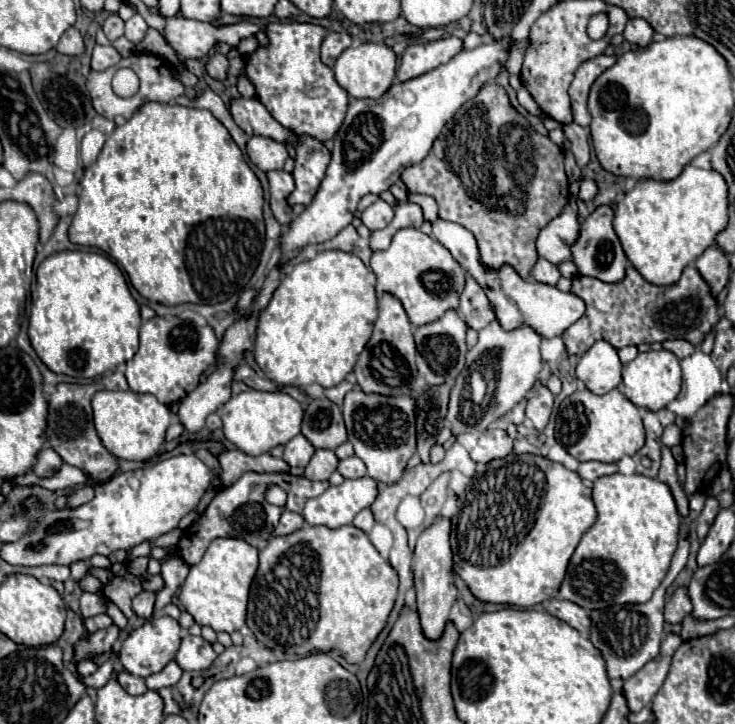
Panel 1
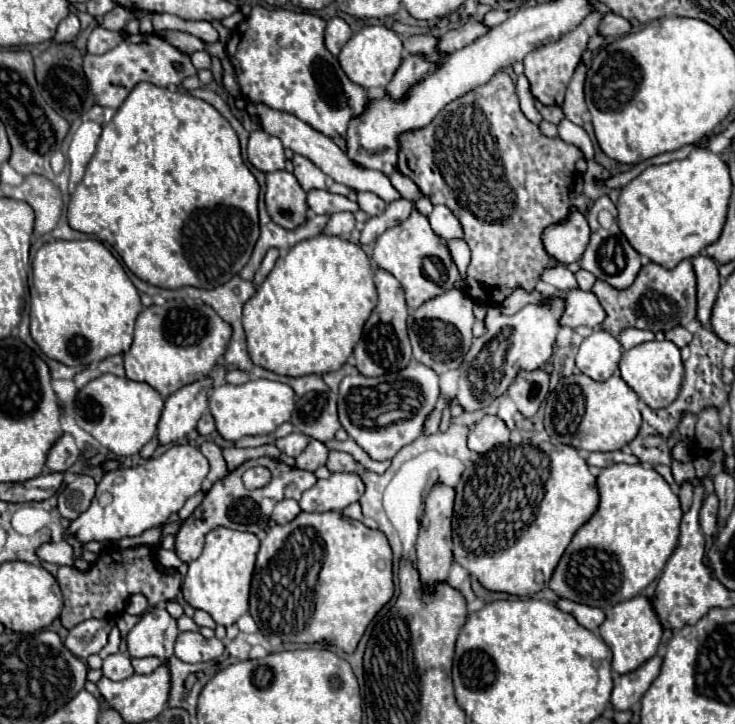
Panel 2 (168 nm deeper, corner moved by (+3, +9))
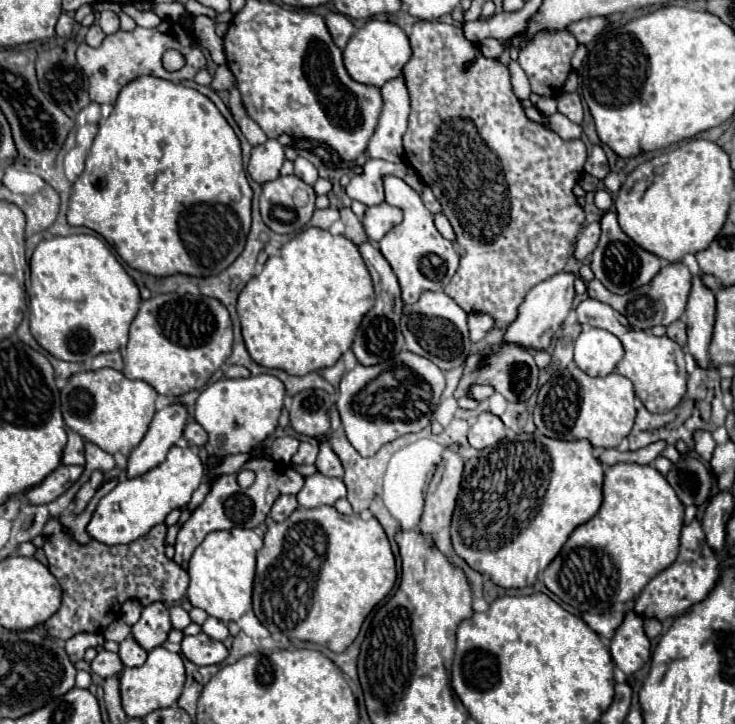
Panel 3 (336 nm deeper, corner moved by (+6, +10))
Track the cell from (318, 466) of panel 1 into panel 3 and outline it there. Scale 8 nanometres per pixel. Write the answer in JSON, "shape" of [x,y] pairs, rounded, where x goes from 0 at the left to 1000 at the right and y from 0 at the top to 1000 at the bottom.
{"shape":[[[410,608],[407,622],[404,622],[404,627],[396,633],[396,638],[399,638],[399,641],[429,641],[431,624],[434,624],[431,610],[426,610],[426,608]]]}

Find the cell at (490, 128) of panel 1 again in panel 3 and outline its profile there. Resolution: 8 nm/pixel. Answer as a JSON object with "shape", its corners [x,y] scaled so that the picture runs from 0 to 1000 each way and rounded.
{"shape":[[[565,30],[562,41],[556,47],[556,58],[559,58],[559,66],[562,66],[562,77],[554,86],[554,91],[548,94],[548,108],[551,108],[554,124],[556,124],[556,135],[559,135],[556,174],[554,174],[554,182],[548,188],[551,215],[554,215],[554,224],[567,235],[570,246],[589,260],[595,276],[600,279],[603,296],[611,301],[611,307],[619,318],[619,329],[622,329],[622,340],[624,340],[622,348],[627,354],[624,373],[619,376],[614,390],[603,398],[603,403],[608,409],[614,409],[635,434],[641,434],[641,431],[665,434],[673,442],[673,450],[684,453],[684,450],[695,448],[695,442],[701,442],[706,420],[712,417],[712,409],[717,409],[717,403],[725,395],[731,395],[733,390],[744,387],[747,381],[752,381],[752,378],[758,378],[769,370],[769,362],[771,362],[771,356],[780,345],[780,337],[785,331],[788,315],[796,307],[796,293],[785,282],[785,271],[780,268],[780,257],[785,254],[788,243],[793,240],[793,227],[796,227],[796,218],[799,218],[799,207],[796,207],[796,199],[790,193],[766,193],[752,180],[747,180],[741,171],[722,169],[714,160],[706,135],[695,124],[693,97],[682,86],[676,86],[671,80],[660,80],[652,72],[649,61],[641,61],[630,50],[627,36],[603,33],[603,30]]]}

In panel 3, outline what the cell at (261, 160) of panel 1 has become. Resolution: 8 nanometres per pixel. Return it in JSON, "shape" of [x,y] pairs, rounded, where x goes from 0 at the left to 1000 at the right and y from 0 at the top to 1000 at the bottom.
{"shape":[[[363,193],[361,199],[344,204],[336,235],[347,251],[361,254],[380,243],[385,221],[385,202],[377,193]]]}

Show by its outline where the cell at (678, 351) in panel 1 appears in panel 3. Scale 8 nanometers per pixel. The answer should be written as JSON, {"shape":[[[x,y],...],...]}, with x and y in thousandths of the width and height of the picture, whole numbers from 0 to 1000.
{"shape":[[[918,442],[918,445],[913,445],[910,450],[907,450],[907,464],[913,467],[913,470],[918,470],[921,475],[932,475],[932,470],[935,470],[935,461],[932,461],[932,448],[927,445],[927,442]]]}

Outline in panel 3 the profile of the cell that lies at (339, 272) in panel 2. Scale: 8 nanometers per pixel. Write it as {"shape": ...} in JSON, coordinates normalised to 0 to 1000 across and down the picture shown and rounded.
{"shape":[[[418,315],[393,331],[377,354],[369,354],[355,378],[344,381],[322,414],[322,434],[331,453],[331,470],[341,494],[361,508],[380,508],[399,519],[453,506],[480,475],[483,456],[494,436],[507,425],[510,406],[502,373],[488,343],[469,326],[453,326],[437,315]]]}

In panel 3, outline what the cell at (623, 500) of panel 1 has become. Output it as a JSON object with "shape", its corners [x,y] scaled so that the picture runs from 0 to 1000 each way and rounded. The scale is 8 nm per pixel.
{"shape":[[[829,644],[823,652],[820,696],[815,707],[801,721],[780,732],[763,762],[736,793],[736,801],[758,826],[790,845],[823,845],[839,834],[848,834],[864,826],[880,809],[883,801],[888,801],[897,790],[902,790],[902,785],[910,785],[918,776],[929,729],[929,707],[932,702],[929,696],[924,696],[918,677],[888,644]]]}

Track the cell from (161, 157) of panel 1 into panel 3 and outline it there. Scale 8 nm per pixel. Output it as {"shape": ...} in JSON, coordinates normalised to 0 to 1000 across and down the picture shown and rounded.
{"shape":[[[192,105],[162,127],[151,160],[135,169],[132,188],[116,221],[116,235],[99,254],[91,307],[97,312],[118,312],[135,320],[148,337],[156,340],[159,351],[184,373],[192,373],[208,381],[230,381],[230,378],[244,378],[244,376],[260,378],[260,381],[290,381],[290,378],[303,376],[331,348],[331,337],[341,315],[341,273],[344,273],[344,265],[339,260],[336,240],[331,232],[325,191],[320,180],[312,174],[312,169],[303,163],[303,157],[295,152],[295,146],[282,133],[276,133],[273,127],[257,119],[235,116],[214,105]]]}

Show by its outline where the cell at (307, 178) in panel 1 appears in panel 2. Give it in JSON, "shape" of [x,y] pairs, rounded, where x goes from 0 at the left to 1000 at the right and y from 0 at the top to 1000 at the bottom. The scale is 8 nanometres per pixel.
{"shape":[[[400,214],[397,225],[400,225],[400,242],[414,264],[444,258],[444,242],[422,220],[416,220],[411,214]]]}

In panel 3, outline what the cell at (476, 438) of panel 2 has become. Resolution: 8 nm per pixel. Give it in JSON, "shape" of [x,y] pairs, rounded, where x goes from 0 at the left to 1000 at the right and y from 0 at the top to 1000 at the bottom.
{"shape":[[[657,569],[649,575],[644,588],[638,591],[638,613],[649,622],[657,622],[657,619],[671,616],[679,608],[684,608],[687,594],[690,591],[679,575],[673,575],[668,569]]]}

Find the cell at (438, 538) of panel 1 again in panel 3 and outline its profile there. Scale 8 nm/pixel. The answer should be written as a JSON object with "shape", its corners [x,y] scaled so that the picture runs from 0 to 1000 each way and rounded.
{"shape":[[[605,619],[603,635],[597,638],[578,682],[578,702],[570,727],[578,740],[586,740],[589,735],[611,727],[619,691],[627,674],[627,657],[630,633],[619,619]]]}

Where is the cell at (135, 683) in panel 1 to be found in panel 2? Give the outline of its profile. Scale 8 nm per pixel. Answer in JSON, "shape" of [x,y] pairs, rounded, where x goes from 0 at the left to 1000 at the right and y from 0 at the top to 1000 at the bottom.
{"shape":[[[158,902],[158,905],[147,905],[147,907],[141,910],[139,930],[141,930],[147,938],[152,938],[152,941],[166,941],[166,938],[182,932],[182,921],[180,921],[174,905]]]}

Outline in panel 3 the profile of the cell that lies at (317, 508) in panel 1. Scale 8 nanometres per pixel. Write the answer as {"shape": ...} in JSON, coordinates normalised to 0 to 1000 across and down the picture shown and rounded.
{"shape":[[[426,655],[415,660],[415,671],[407,677],[404,691],[412,702],[431,702],[439,696],[456,696],[472,682],[467,663],[448,660],[439,655]]]}

